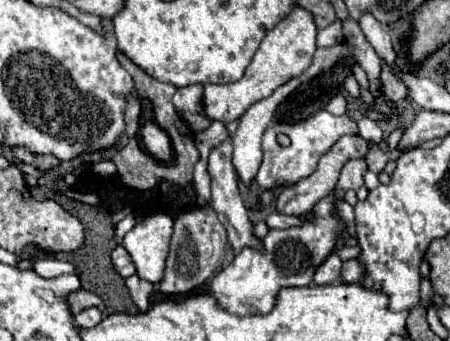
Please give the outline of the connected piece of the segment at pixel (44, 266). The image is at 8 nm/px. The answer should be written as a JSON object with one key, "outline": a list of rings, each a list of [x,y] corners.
{"outline":[[[33,257],[31,263],[33,263],[33,271],[39,273],[41,277],[47,277],[47,279],[59,277],[59,275],[63,275],[63,273],[75,273],[75,275],[79,275],[77,267],[71,265],[69,261],[59,261],[59,259],[37,259],[37,257]]]}

